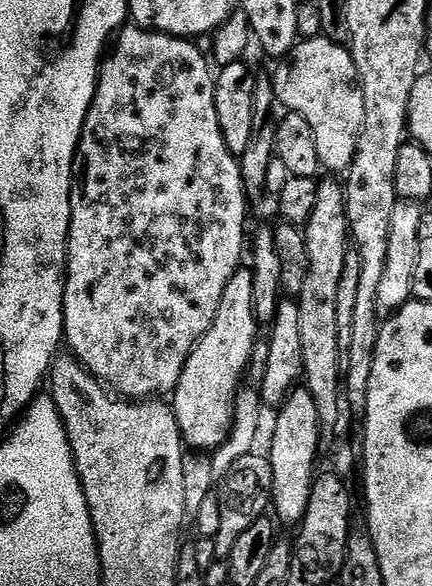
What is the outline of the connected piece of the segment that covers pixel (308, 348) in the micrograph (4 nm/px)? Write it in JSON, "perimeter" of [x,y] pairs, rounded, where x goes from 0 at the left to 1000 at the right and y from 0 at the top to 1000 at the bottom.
{"perimeter":[[[764,307],[773,311],[736,311],[736,326],[731,328],[731,355],[722,355],[722,369],[706,382],[704,398],[708,401],[708,478],[699,486],[699,497],[685,503],[690,519],[690,531],[694,532],[694,601],[699,602],[699,635],[704,640],[704,664],[722,676],[725,686],[731,689],[731,710],[741,713],[741,725],[745,727],[745,753],[762,758],[773,747],[773,732],[782,727],[782,693],[794,691],[796,686],[796,621],[787,614],[787,546],[782,544],[782,527],[778,526],[778,505],[787,505],[787,478],[796,471],[796,457],[806,445],[801,435],[801,420],[806,427],[806,415],[813,411],[810,403],[810,377],[801,367],[801,328],[794,312],[782,307]]]}

